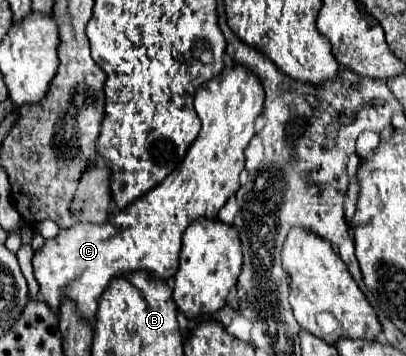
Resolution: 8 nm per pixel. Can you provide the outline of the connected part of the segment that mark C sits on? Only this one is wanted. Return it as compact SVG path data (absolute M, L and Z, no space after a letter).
M236 64L228 66L216 78L208 80L206 84L202 84L196 90L194 108L202 120L202 130L200 130L198 138L192 142L192 146L188 148L184 162L172 174L168 174L164 178L164 182L160 182L154 190L150 190L148 194L144 194L142 198L138 198L136 202L126 206L124 210L118 210L116 214L112 214L110 222L106 222L102 226L78 222L70 228L60 228L56 238L46 240L44 246L34 252L34 258L32 258L34 278L40 286L40 296L48 302L48 306L52 310L58 312L60 300L64 296L70 296L76 302L82 318L92 320L98 310L100 294L104 292L104 288L108 288L112 278L132 272L132 270L148 270L156 278L164 278L164 280L176 276L182 234L188 228L188 224L200 216L216 218L218 210L226 204L226 200L236 194L236 190L240 186L238 176L244 170L244 160L246 160L244 150L250 144L252 136L256 134L254 122L262 114L262 108L264 108L262 82L246 66L236 66Z

